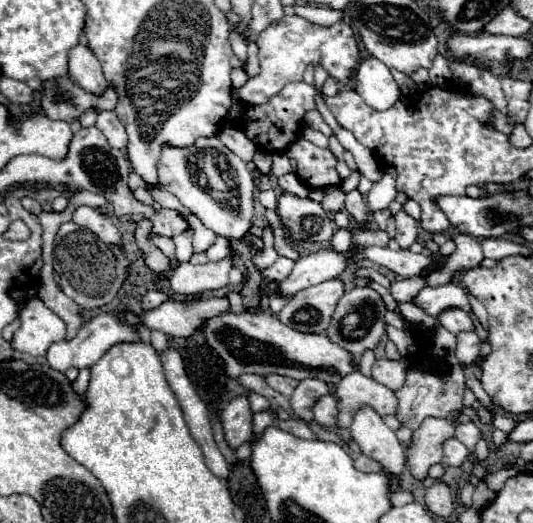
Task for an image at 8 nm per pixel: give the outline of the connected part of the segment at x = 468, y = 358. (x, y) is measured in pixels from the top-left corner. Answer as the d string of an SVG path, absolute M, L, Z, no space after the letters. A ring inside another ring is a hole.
M459 332L457 334L457 348L455 348L455 356L459 356L461 366L469 366L477 360L479 356L479 336L475 332Z

